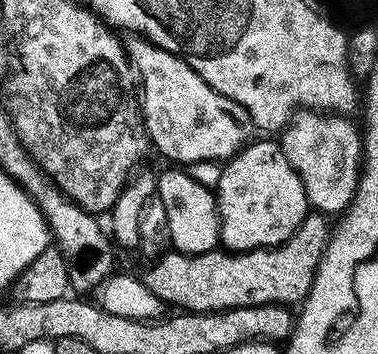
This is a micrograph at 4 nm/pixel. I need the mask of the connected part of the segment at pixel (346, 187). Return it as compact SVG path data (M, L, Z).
M300 111L289 120L279 134L278 140L286 159L290 159L290 167L298 171L302 179L302 187L306 191L309 206L315 212L325 215L343 214L352 197L356 193L356 184L360 182L362 168L362 133L359 128L351 125L344 115L329 115L324 111Z

